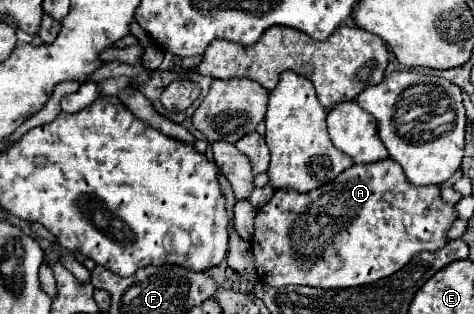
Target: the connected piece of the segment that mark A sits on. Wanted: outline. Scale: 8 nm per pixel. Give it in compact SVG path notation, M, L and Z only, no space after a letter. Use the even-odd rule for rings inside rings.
M385 159L369 165L353 165L337 175L335 181L309 193L277 189L257 211L251 249L257 277L271 287L309 285L321 289L347 289L389 277L421 251L437 251L447 243L445 233L453 221L455 209L441 201L439 187L415 187L407 183L399 163ZM303 249L319 249L319 255L311 257L303 253Z

